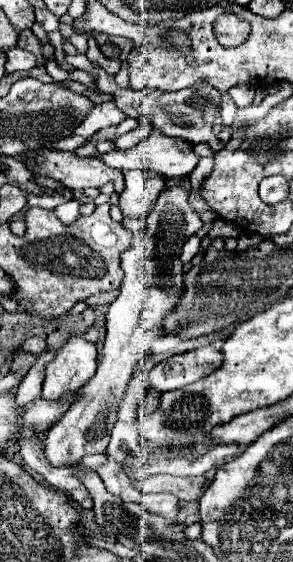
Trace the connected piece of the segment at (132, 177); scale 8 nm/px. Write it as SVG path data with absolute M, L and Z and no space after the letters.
M128 171L124 173L126 187L120 195L120 209L124 217L146 219L156 203L156 197L166 189L164 179L152 171Z

